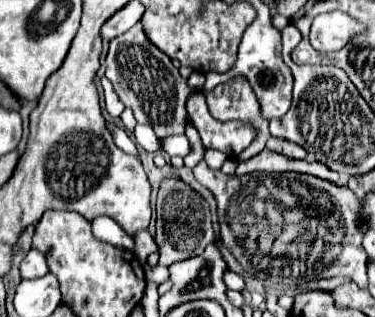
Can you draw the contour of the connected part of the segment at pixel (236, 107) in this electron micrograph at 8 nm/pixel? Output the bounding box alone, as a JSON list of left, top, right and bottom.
[206,77,270,161]

